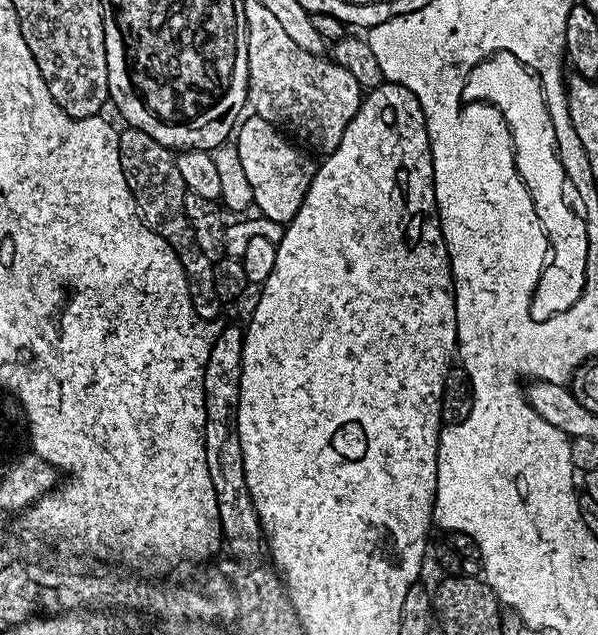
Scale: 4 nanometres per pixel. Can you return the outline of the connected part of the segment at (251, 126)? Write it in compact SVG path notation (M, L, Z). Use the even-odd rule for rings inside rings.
M255 113L241 123L234 142L251 187L253 206L270 222L287 225L301 208L315 175L315 162L272 123Z

